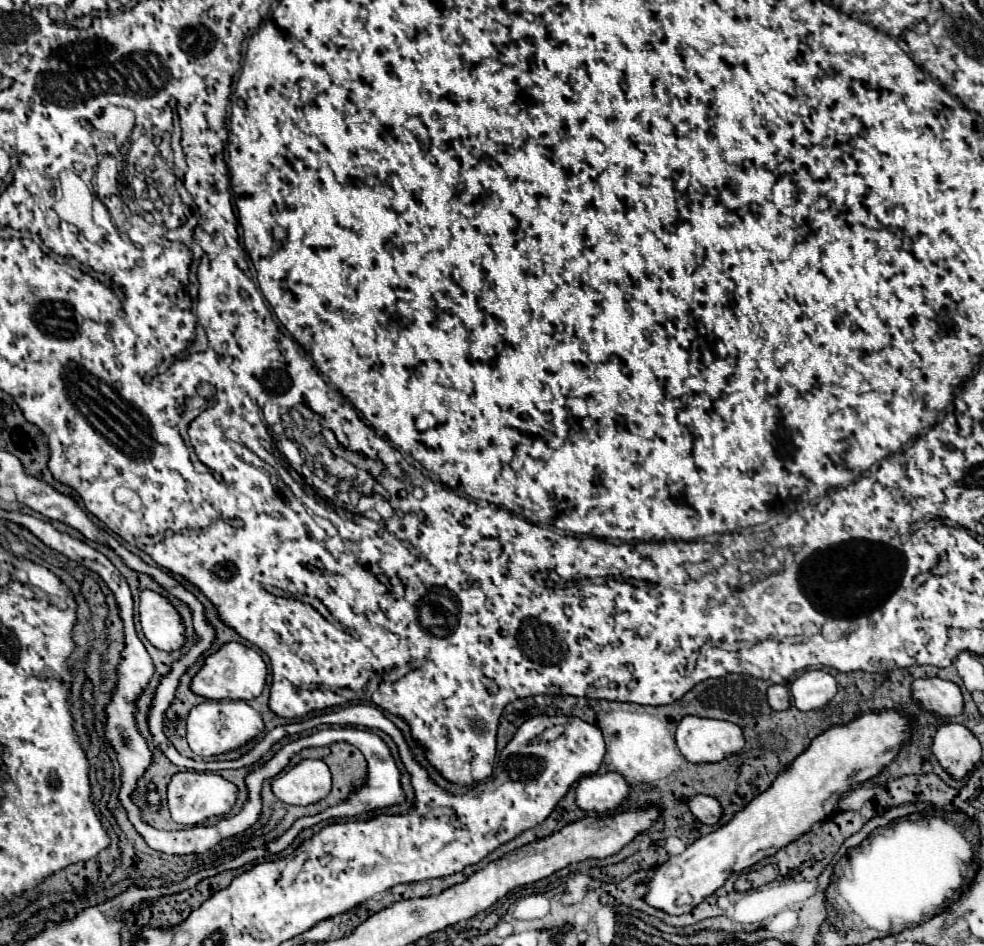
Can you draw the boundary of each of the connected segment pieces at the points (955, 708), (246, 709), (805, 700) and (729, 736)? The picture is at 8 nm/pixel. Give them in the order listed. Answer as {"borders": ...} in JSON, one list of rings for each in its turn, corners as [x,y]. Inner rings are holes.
{"borders":[[[[918,679],[912,683],[914,697],[926,711],[934,711],[944,717],[956,717],[962,713],[962,693],[958,685],[942,679]]],[[[224,699],[222,701],[205,700],[200,705],[196,705],[188,719],[188,745],[194,753],[202,757],[212,757],[224,751],[238,749],[246,741],[254,739],[258,733],[264,731],[264,723],[260,714],[245,701]],[[208,727],[208,731],[206,731]]],[[[826,669],[806,671],[790,683],[790,693],[800,711],[814,711],[836,695],[836,679]]],[[[686,715],[676,729],[682,755],[692,763],[714,763],[744,747],[742,729],[736,723]]]]}

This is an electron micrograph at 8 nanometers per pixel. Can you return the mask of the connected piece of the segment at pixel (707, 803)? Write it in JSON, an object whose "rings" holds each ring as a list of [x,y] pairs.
{"rings":[[[708,795],[688,797],[686,805],[688,805],[688,809],[692,811],[692,815],[696,819],[700,819],[702,823],[708,823],[708,825],[714,825],[722,815],[720,803],[714,797],[708,797]]]}

